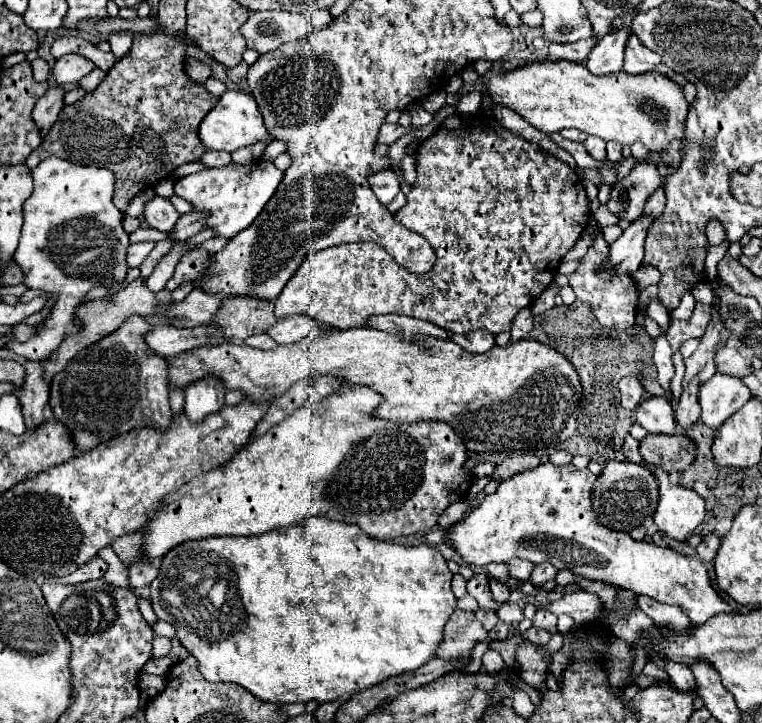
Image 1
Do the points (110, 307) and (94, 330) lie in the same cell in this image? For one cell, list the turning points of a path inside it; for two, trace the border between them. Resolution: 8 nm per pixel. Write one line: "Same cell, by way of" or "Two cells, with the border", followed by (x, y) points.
Same cell, by way of (100, 317)

